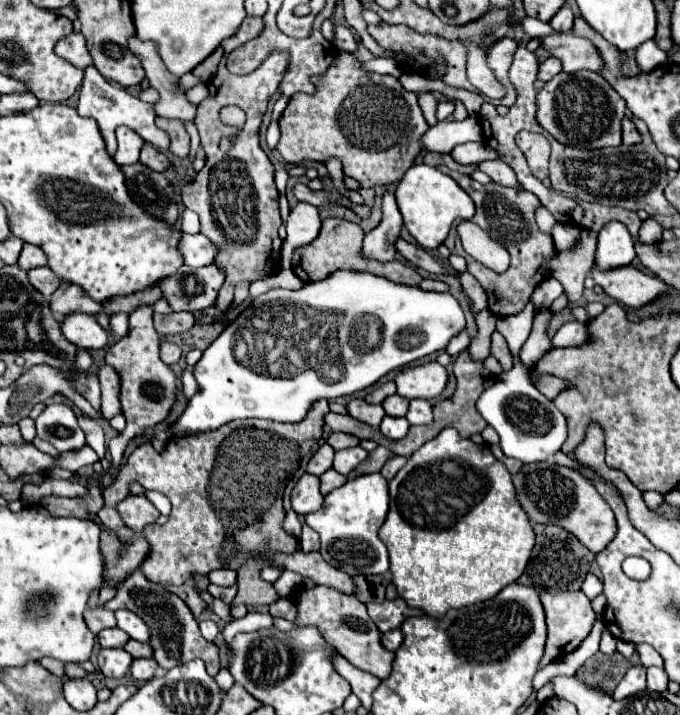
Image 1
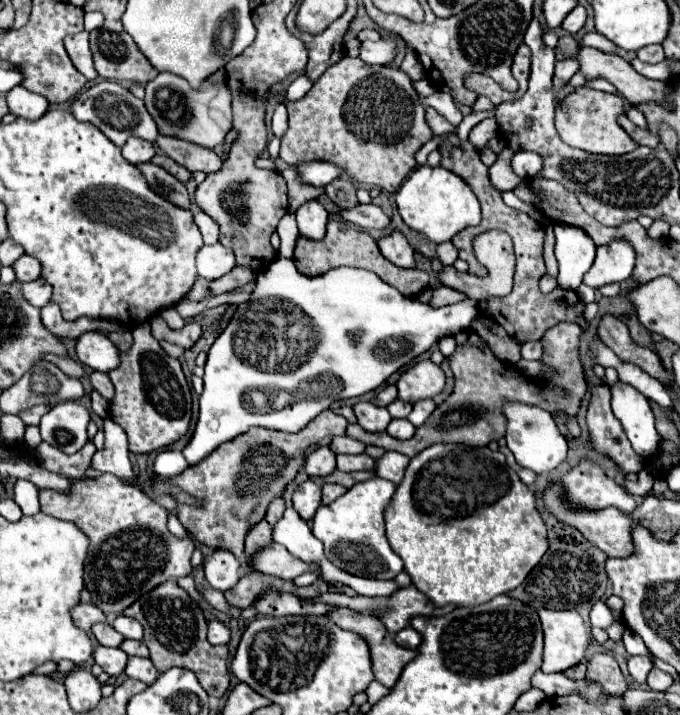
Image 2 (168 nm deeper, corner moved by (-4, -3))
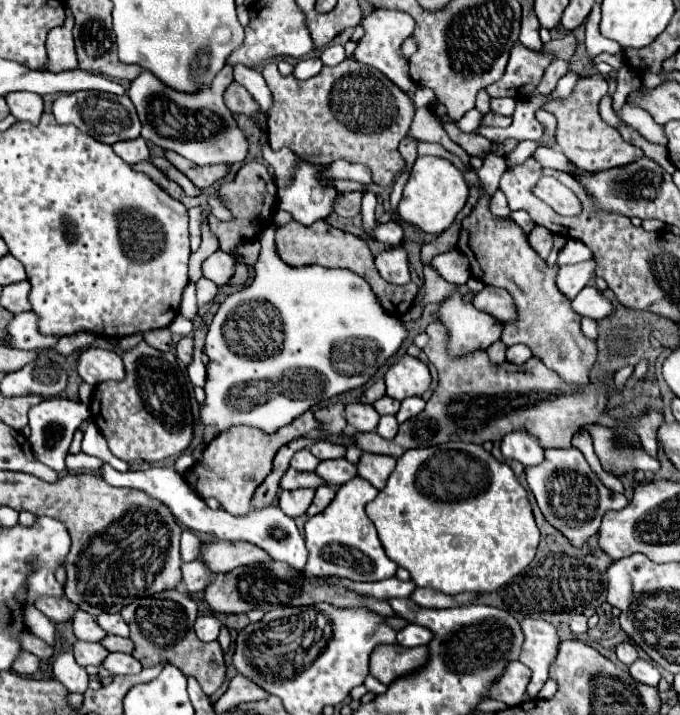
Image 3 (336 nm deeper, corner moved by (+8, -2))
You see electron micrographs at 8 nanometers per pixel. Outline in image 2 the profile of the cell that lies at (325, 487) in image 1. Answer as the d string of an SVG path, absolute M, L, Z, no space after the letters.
M324 484L324 486L322 486L322 492L324 492L322 504L326 506L326 504L334 502L338 496L342 496L342 494L346 492L346 488L344 488L344 486L338 486L338 484Z

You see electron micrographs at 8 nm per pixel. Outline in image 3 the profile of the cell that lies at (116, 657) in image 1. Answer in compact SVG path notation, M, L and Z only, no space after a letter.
M76 641L74 643L74 657L76 663L86 667L86 665L102 665L102 661L108 657L108 649L104 649L100 643L86 643L86 641Z

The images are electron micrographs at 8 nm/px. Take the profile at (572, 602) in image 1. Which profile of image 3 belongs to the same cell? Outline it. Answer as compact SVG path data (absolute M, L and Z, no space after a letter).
M530 617L522 621L522 631L526 639L520 653L520 661L532 669L528 695L536 699L548 679L550 665L556 661L560 637L552 623L546 623L542 619L530 619Z

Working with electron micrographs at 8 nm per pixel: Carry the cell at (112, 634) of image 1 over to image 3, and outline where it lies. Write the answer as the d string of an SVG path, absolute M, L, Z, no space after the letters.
M78 611L72 619L72 625L74 625L74 633L80 641L102 641L106 637L102 627L96 623L96 619L92 615L88 615L86 611Z

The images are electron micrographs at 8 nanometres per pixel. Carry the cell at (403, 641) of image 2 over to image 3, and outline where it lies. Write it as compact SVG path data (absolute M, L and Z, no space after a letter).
M406 625L404 629L398 631L398 645L402 647L418 647L418 645L428 645L428 641L432 639L432 633L426 627L420 625Z

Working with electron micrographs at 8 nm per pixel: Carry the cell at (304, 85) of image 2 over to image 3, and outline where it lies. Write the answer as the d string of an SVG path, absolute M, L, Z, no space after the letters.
M304 57L304 59L300 59L300 61L294 65L292 77L294 77L294 79L308 79L308 77L316 75L322 67L323 62L320 61L320 57Z

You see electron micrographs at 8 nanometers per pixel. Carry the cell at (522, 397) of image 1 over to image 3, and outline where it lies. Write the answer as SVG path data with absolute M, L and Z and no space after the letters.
M510 431L508 435L504 435L500 449L506 459L516 459L524 467L540 465L544 461L544 447L528 431Z

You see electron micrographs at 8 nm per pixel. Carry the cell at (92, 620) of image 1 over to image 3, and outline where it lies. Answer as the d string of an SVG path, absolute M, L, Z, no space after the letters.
M40 597L36 601L36 609L42 611L52 623L66 623L78 611L78 605L66 597Z

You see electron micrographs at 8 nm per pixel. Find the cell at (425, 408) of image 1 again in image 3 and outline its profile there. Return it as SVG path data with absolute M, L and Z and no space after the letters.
M408 397L408 399L402 401L402 407L396 413L396 419L398 419L398 423L404 423L406 419L418 415L422 409L424 409L424 399L422 397Z

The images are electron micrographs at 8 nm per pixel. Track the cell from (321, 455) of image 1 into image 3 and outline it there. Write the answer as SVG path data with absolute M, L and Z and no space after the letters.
M308 449L296 451L294 457L292 457L292 461L290 461L292 469L296 469L296 471L316 471L318 463L320 463L320 461L318 461Z

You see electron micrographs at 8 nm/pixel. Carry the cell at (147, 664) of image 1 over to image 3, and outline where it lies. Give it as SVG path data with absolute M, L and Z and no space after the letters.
M110 653L104 659L102 667L108 669L112 675L132 675L142 671L142 665L132 655L124 655L124 653Z

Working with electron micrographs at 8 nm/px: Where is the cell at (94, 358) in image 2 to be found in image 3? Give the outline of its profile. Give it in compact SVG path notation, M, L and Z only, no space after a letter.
M88 347L80 353L78 373L86 383L98 385L108 379L120 381L124 377L124 365L118 353L100 347Z

